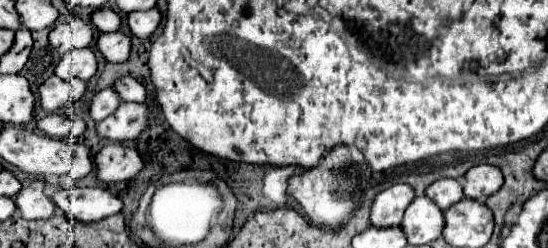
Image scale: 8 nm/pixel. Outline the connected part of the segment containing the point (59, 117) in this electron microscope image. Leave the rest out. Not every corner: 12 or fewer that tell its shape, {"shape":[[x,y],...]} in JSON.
{"shape":[[48,114],[38,128],[52,138],[66,138],[72,120],[64,114]]}

